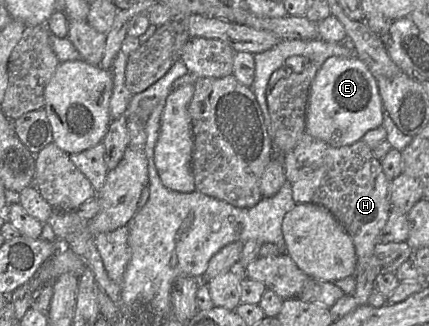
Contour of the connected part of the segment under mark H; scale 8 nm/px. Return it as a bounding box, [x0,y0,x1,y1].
[282,132,391,306]

